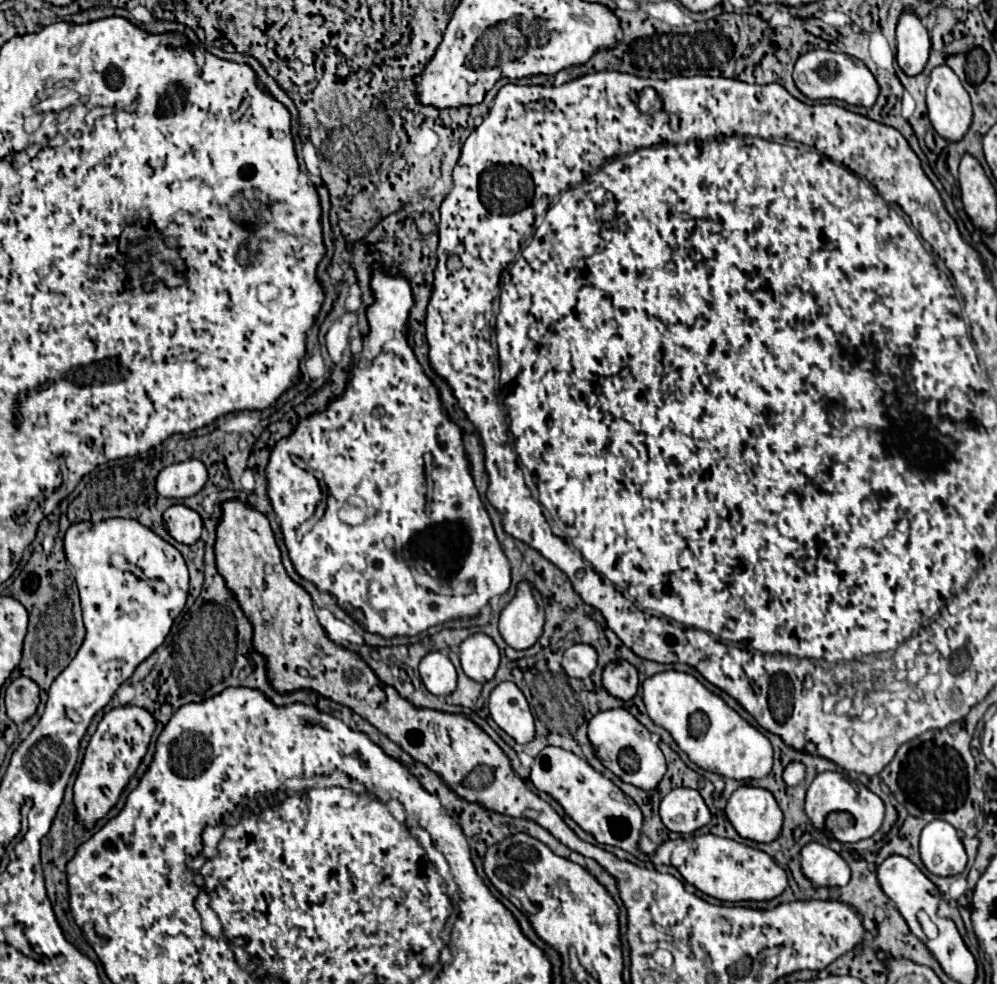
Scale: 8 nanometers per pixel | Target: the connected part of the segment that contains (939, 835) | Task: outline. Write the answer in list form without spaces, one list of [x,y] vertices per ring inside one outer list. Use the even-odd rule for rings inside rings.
[[[944,820],[930,822],[920,836],[924,866],[936,876],[954,876],[966,868],[966,852],[954,826]]]

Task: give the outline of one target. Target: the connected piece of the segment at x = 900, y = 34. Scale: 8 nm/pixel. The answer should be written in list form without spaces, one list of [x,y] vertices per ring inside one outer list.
[[[904,10],[896,26],[896,58],[906,74],[920,74],[928,60],[930,36],[924,22],[912,12]]]

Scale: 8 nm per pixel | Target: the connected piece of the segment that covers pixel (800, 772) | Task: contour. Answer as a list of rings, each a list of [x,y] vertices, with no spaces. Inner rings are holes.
[[[790,762],[786,768],[784,768],[784,774],[782,774],[784,782],[788,786],[798,786],[804,778],[806,778],[806,766],[802,762]]]

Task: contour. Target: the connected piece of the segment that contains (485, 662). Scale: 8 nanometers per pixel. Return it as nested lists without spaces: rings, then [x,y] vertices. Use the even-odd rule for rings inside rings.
[[[472,634],[460,644],[460,662],[466,676],[476,682],[486,682],[492,680],[498,670],[500,652],[490,636]]]

